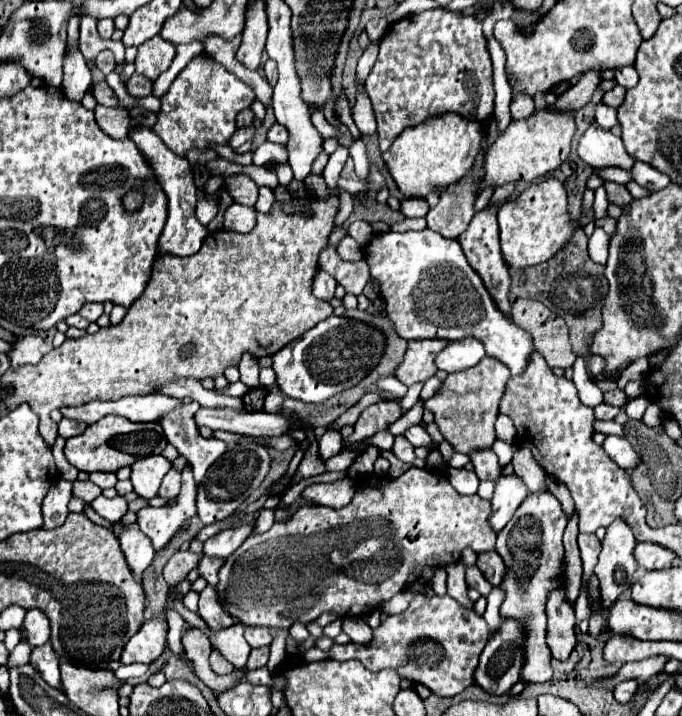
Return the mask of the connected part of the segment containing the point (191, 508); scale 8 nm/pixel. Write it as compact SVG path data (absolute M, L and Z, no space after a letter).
M184 466L182 470L182 490L176 506L172 508L142 508L136 512L136 524L152 540L152 546L160 550L176 530L196 514L196 484L192 478L192 468Z

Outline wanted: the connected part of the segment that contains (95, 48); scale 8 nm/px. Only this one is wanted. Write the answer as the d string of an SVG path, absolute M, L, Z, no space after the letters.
M82 16L82 22L80 22L80 50L82 50L82 54L88 62L94 60L100 50L108 48L108 44L96 32L96 24L98 24L96 18Z

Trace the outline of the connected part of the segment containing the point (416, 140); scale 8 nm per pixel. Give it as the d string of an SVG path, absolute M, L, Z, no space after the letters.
M448 112L440 118L428 118L428 122L404 130L394 140L392 148L384 152L384 162L388 164L400 192L406 196L426 196L434 188L446 188L468 174L474 158L478 156L480 138L480 124L472 118Z

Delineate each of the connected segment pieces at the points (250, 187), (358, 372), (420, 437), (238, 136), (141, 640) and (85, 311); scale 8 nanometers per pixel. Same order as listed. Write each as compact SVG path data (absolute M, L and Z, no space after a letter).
M238 174L238 176L230 176L224 184L234 200L238 200L248 208L254 208L258 200L258 186L254 184L252 178L248 178L246 174Z
M332 314L316 328L308 330L300 340L286 344L286 348L272 356L276 384L290 398L304 402L324 402L360 384L382 360L384 344L386 334L382 330L354 318Z
M412 426L412 428L408 428L406 432L404 432L404 436L414 444L414 446L424 446L424 448L430 448L434 442L432 442L432 438L430 438L430 434L426 432L426 428L424 426Z
M253 126L248 128L237 129L230 139L229 146L233 149L240 147L245 142L252 140L255 134L255 129Z
M166 602L166 608L162 610L160 616L144 622L140 632L124 646L124 652L120 658L122 664L132 664L132 662L150 664L164 652L166 636L168 636L168 620L166 620L168 610L170 606Z
M92 302L92 304L84 304L78 314L80 314L82 318L86 318L88 322L96 322L96 320L102 316L102 312L104 312L104 306Z

